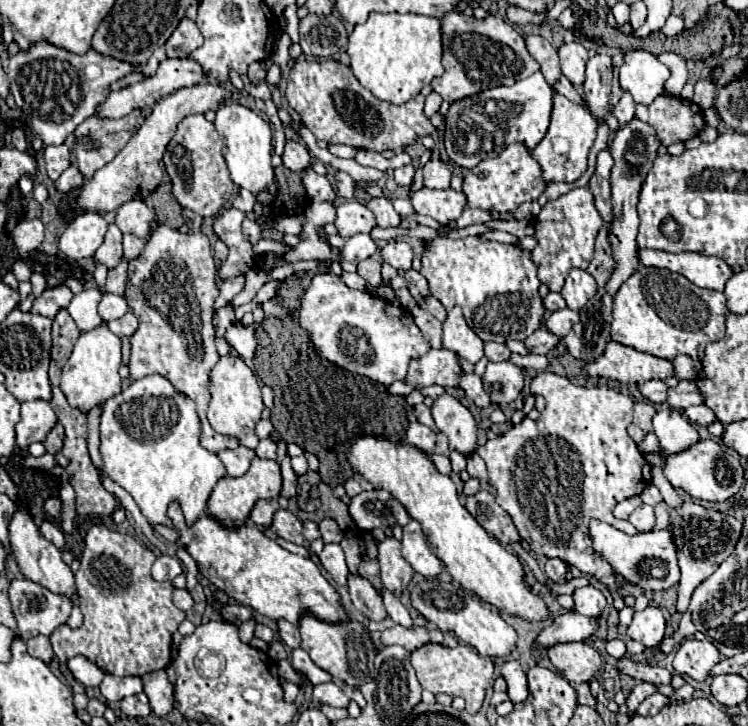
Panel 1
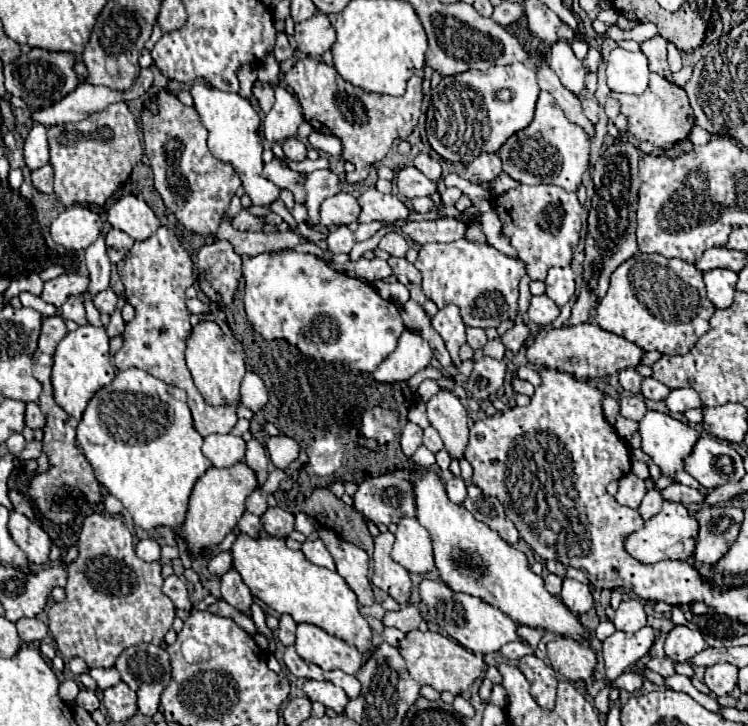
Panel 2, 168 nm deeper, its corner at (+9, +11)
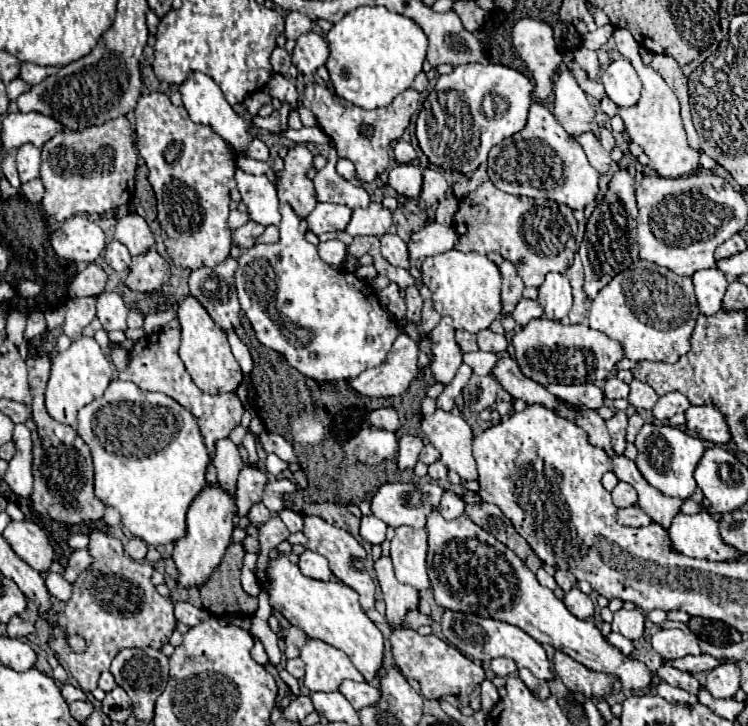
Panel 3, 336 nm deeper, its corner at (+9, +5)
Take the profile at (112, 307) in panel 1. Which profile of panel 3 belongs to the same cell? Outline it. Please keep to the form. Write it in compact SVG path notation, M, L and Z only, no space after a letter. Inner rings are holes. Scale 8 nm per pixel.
M116 292L100 294L96 310L98 310L98 320L102 322L104 330L126 330L128 310L126 310L120 294L116 294Z

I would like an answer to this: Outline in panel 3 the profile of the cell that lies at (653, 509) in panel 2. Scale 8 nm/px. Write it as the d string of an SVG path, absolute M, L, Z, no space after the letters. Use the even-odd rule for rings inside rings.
M630 506L630 508L622 508L618 510L618 522L622 522L624 526L648 526L652 524L652 518L640 508L640 506Z

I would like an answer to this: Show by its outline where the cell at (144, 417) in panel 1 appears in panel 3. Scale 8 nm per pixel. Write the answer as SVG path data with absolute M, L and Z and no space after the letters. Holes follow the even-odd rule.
M116 378L102 398L96 398L78 412L78 436L92 452L96 496L120 512L122 524L134 536L146 540L150 546L162 546L184 538L186 510L206 486L206 470L210 464L208 448L204 446L200 428L190 410L166 394L144 392L134 382Z

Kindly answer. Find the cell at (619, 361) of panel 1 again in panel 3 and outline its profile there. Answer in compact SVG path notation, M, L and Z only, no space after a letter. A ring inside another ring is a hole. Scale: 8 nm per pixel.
M536 318L534 322L528 322L514 338L512 338L512 346L516 350L516 362L520 366L520 370L532 378L534 382L546 386L552 382L558 384L580 384L580 382L602 382L610 376L612 370L616 370L616 364L624 358L624 350L622 346L608 338L606 334L588 328L588 324L576 324L576 326L564 326L560 322L552 322L548 318Z

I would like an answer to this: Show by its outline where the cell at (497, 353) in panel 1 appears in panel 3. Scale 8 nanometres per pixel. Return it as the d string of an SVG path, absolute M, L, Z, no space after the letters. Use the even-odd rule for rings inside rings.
M458 330L456 332L456 342L464 352L478 352L478 342L476 342L476 334L466 332L466 330Z

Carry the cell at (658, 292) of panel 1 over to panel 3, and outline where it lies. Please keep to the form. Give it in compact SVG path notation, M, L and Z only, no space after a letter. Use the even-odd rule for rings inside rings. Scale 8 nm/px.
M636 260L598 292L590 304L588 320L590 328L620 342L624 356L634 362L678 362L690 350L690 336L698 316L700 308L690 276L678 276L654 262Z

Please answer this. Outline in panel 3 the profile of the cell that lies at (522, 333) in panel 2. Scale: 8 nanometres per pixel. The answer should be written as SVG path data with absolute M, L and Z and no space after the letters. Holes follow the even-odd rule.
M480 330L478 332L478 346L480 350L484 352L494 352L494 354L500 354L500 352L506 352L510 342L506 340L504 334L494 334L492 330Z

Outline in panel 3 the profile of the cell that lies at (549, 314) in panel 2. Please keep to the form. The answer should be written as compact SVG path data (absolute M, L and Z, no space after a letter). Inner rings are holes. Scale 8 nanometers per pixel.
M522 298L514 308L514 320L516 320L518 326L526 326L530 320L542 318L542 316L544 316L544 310L536 300Z

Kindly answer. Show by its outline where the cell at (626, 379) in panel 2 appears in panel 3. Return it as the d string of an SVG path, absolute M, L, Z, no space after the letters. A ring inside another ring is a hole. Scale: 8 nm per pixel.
M612 376L606 380L606 386L604 386L604 396L610 398L610 400L616 400L616 398L628 398L628 392L630 392L630 386L626 382L622 382L620 378Z

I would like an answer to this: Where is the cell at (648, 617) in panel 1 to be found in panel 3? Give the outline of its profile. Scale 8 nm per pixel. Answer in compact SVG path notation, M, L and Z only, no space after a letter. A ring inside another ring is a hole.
M638 608L618 610L614 614L614 620L612 620L612 630L620 632L622 636L626 636L630 640L638 640L644 632L644 614L642 614L642 610L638 610Z

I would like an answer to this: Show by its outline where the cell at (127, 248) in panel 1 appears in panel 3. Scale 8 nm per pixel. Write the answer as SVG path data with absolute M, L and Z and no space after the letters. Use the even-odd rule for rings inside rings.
M112 240L112 242L108 242L108 244L106 244L104 258L106 258L106 262L108 262L116 272L124 272L124 270L128 268L128 264L130 264L130 258L132 258L132 256L130 256L128 248L126 248L122 242Z

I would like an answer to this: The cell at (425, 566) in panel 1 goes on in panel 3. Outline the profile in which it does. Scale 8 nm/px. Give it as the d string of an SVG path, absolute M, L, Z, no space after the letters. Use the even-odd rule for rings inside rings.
M410 526L396 528L396 536L390 546L394 572L400 582L414 586L416 590L430 588L427 573L428 535L426 530Z

